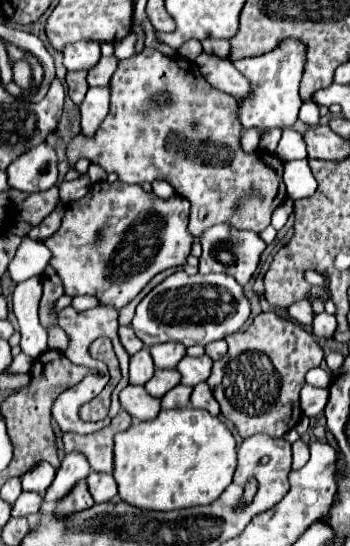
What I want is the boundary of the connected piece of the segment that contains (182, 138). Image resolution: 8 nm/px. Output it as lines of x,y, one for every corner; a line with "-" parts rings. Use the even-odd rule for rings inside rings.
143,48
137,56
129,60
121,60
111,82
111,110
107,118
103,120
101,128
91,140
85,140
81,134
69,144
67,158
71,166
77,162
77,158
85,156
93,164
99,164
105,172
115,172
121,182
129,184
143,184
143,182
155,182
165,180
175,188
175,194
187,198
191,202
191,220
189,220
189,232
191,236
199,238
205,228
211,228
213,224
229,224
231,228
241,230
253,230
263,232
271,224
271,214
275,206
279,206
283,200
287,200
287,190
283,182
283,162
273,154
273,166
267,162
271,160
269,154
255,150
245,152
241,146
241,124
237,120
237,100
233,96
227,96
223,92
217,92
205,76
201,76
201,70
195,62
185,60
181,56
163,56
161,52
153,48
-
155,92
167,92
171,96
171,106
151,106
149,100

